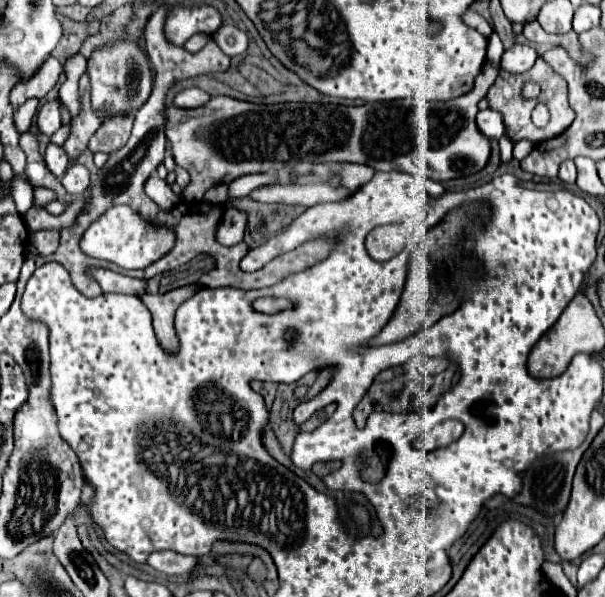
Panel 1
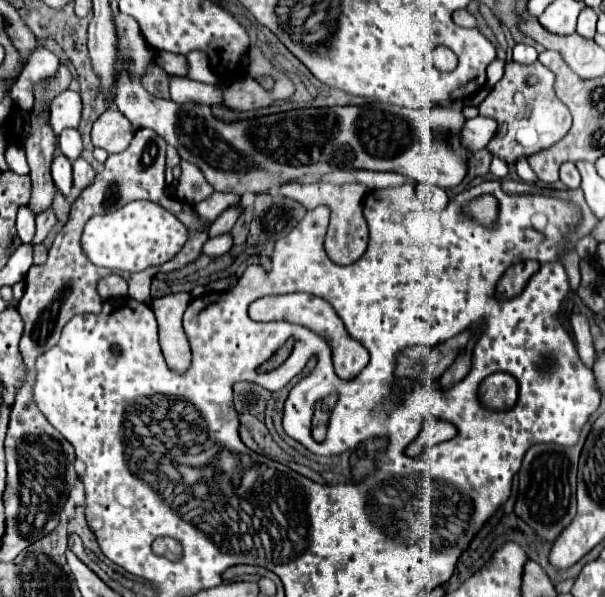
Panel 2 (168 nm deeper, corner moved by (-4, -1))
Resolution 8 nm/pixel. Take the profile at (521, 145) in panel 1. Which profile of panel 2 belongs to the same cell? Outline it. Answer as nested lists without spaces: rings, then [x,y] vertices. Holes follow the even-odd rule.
[[[525,158],[517,160],[517,164],[515,164],[515,170],[517,170],[519,178],[523,178],[525,182],[531,182],[531,184],[535,184],[535,182],[537,182],[537,176],[535,176],[535,172],[531,170],[531,166],[527,164],[527,160],[525,160]]]

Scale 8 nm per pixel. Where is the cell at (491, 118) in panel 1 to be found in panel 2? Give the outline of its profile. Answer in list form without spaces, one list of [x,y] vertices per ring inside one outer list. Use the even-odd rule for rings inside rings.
[[[477,116],[465,122],[461,128],[461,144],[467,152],[477,152],[489,144],[497,132],[497,122],[485,116]]]

